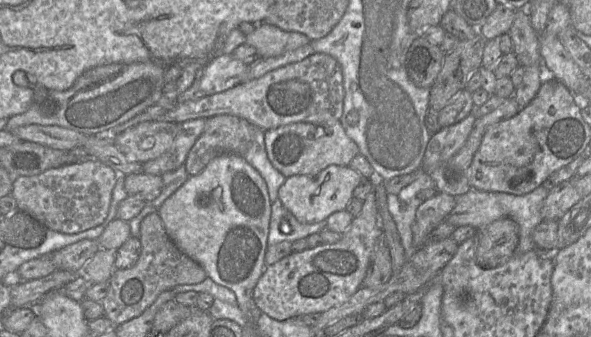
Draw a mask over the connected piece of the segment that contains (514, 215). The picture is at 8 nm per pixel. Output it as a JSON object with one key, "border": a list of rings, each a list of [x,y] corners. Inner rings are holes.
{"border":[[[541,185],[522,195],[495,192],[505,212],[505,217],[511,218],[519,226],[519,243],[516,254],[524,254],[536,249],[532,239],[532,232],[543,221],[541,207],[548,192]]]}

